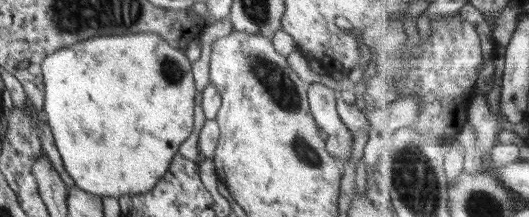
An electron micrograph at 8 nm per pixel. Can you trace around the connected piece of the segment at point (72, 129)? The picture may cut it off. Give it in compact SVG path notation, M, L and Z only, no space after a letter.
M137 33L113 36L92 36L71 46L62 48L47 56L42 62L42 73L45 83L45 101L43 111L47 116L46 124L53 134L65 172L72 176L77 187L95 196L120 197L149 192L159 179L169 171L173 157L178 154L179 146L191 136L195 122L195 81L191 63L182 49L173 48L162 36L155 33Z

